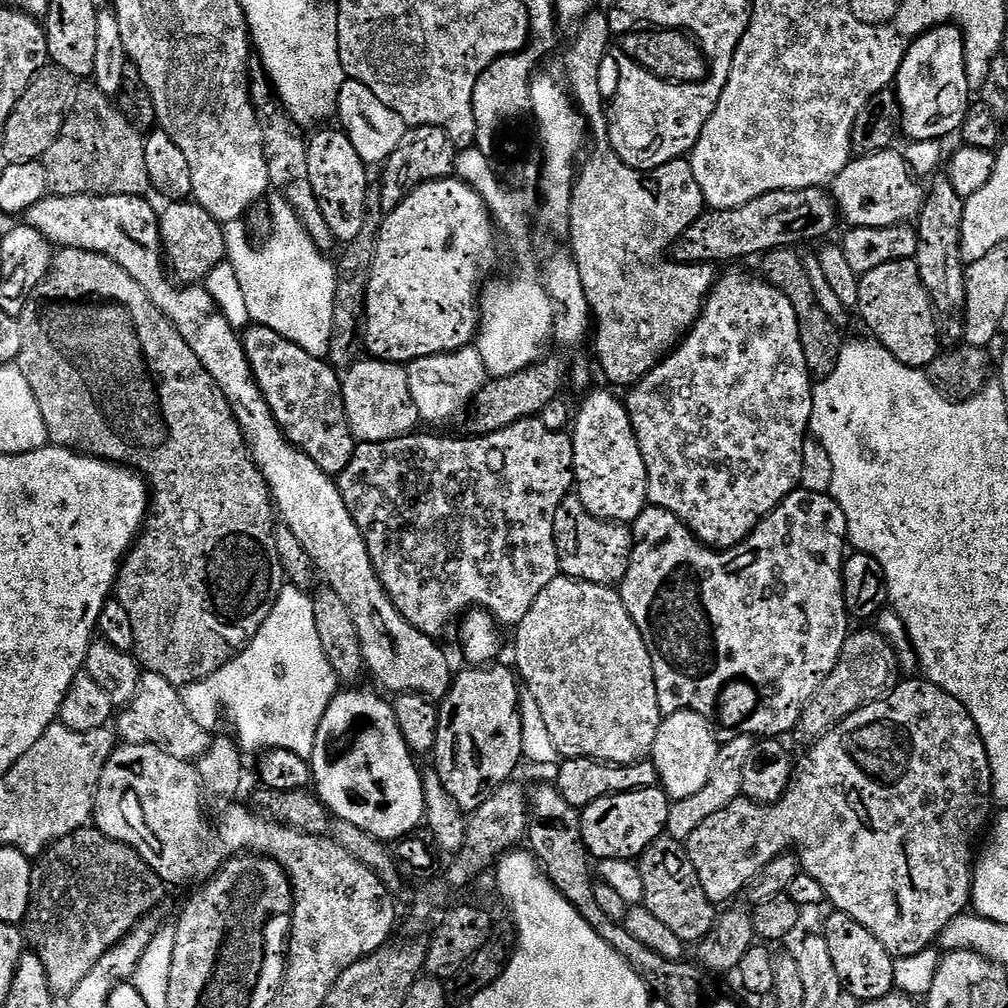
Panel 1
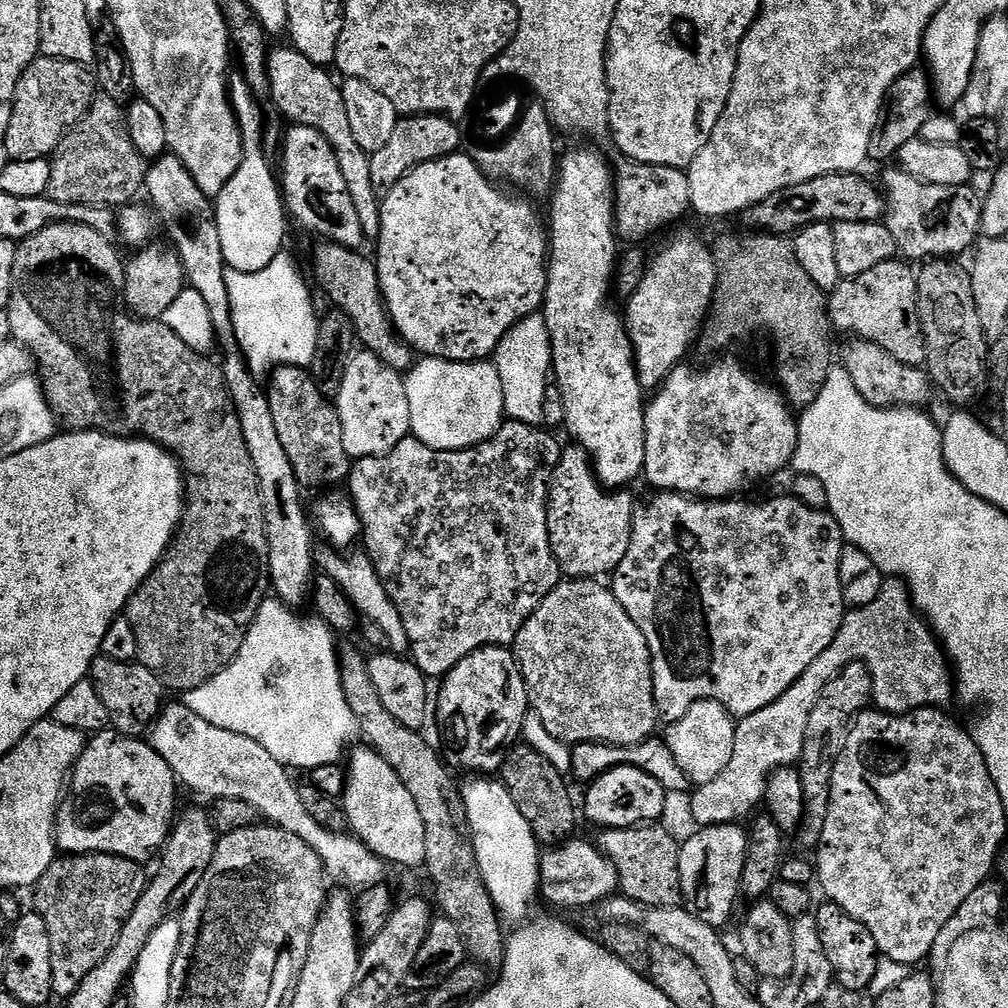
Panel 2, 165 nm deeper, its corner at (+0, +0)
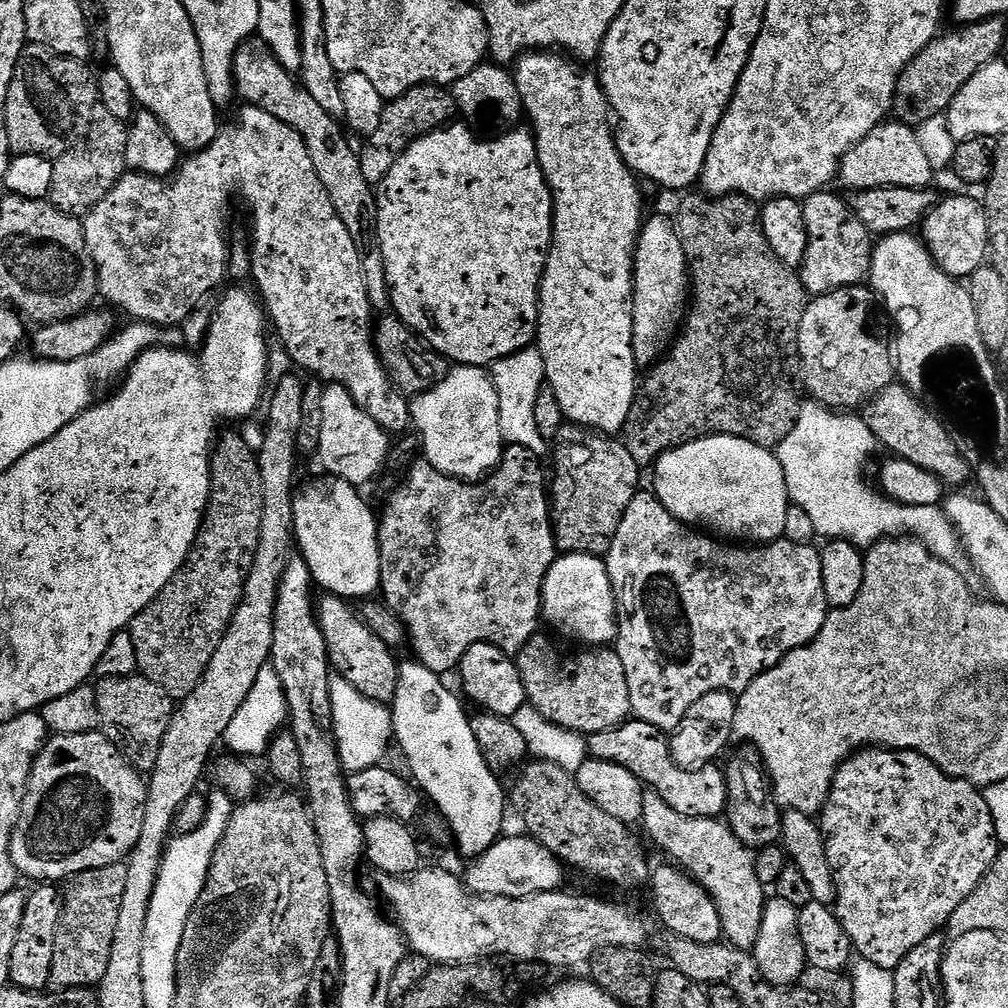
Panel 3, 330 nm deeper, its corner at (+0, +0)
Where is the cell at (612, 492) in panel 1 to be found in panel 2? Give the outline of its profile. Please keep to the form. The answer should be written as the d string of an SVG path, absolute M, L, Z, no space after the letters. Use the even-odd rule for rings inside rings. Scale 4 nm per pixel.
M576 148L573 152L568 152L559 157L558 160L558 183L554 188L552 204L552 220L550 216L550 255L548 257L548 285L544 295L542 305L542 315L546 322L550 334L552 335L552 367L554 369L554 384L562 394L564 405L568 411L566 428L572 431L571 439L588 452L588 458L596 469L596 478L609 490L620 490L631 480L640 480L644 470L644 455L646 454L646 442L644 441L644 410L646 407L646 392L641 388L636 373L636 361L632 359L632 343L628 337L628 330L625 321L608 305L608 292L614 288L614 273L618 263L618 251L616 252L616 240L618 233L616 230L616 194L614 191L614 172L604 161L604 156L600 152L595 152L592 148Z

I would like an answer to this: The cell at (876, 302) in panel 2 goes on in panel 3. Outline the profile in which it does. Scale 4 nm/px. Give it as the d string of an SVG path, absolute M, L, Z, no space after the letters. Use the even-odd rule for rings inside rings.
M868 286L839 288L821 296L809 299L806 314L802 314L802 326L798 330L800 347L800 368L802 384L813 401L833 410L860 410L875 400L882 390L886 390L897 379L894 356L882 341L876 337L876 316L872 313L874 293Z

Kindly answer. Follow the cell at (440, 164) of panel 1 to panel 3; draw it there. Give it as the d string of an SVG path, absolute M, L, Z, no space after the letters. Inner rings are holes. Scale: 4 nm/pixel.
M419 84L406 94L391 97L382 110L382 122L378 122L378 130L363 141L364 149L359 149L362 178L373 186L378 186L394 170L394 162L402 158L404 151L426 134L437 132L439 128L453 123L457 115L456 100L447 87L439 84Z

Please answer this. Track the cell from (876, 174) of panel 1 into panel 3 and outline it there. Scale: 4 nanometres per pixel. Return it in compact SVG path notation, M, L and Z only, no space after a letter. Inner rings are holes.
M948 196L945 200L943 197L932 207L930 214L926 214L922 239L944 273L953 278L970 278L979 268L985 267L990 256L988 219L983 203L972 196Z

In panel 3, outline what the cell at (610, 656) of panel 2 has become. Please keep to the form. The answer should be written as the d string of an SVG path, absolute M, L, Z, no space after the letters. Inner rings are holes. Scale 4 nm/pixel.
M543 634L533 636L515 657L527 703L572 732L591 734L616 728L632 716L630 686L622 658L608 646L584 651L588 652L560 660L555 646Z

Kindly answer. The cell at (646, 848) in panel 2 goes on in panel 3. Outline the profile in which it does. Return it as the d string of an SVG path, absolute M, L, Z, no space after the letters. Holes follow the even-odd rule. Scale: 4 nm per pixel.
M533 759L519 769L520 777L516 780L516 789L511 789L510 800L520 804L520 812L524 815L527 835L533 836L540 844L559 856L565 865L573 864L584 872L590 872L620 888L636 888L639 884L647 885L654 871L653 865L648 865L648 856L640 845L633 829L618 818L610 818L606 810L602 810L578 786L573 773L562 770L562 766L554 766L554 762Z

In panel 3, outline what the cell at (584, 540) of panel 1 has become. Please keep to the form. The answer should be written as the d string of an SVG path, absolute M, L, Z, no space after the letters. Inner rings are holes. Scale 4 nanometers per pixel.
M564 423L562 430L558 430L556 435L554 452L555 448L556 478L552 478L550 482L550 511L557 549L564 554L603 557L614 542L614 534L618 534L618 526L622 526L622 514L626 514L626 506L630 506L637 492L641 491L642 465L634 462L623 439L594 432L590 428L581 428L578 424Z

